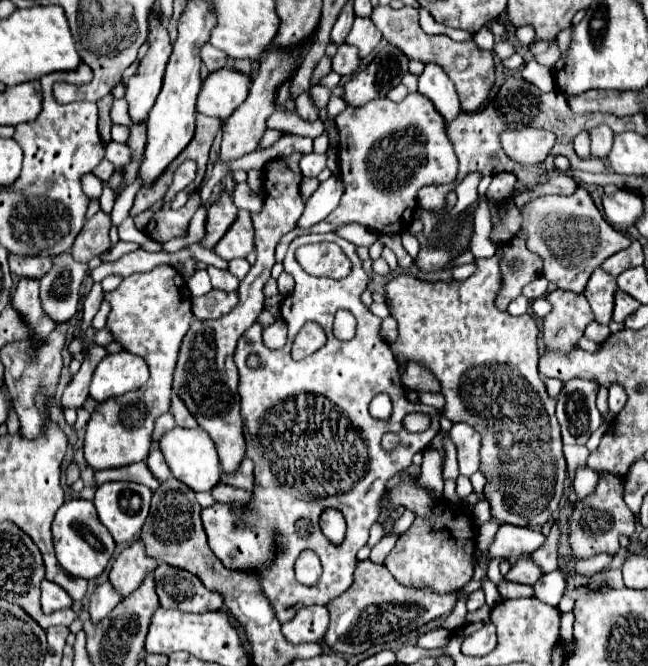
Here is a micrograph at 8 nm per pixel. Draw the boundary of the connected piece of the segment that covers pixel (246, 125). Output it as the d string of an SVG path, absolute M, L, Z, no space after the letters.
M311 39L295 53L285 53L285 51L271 51L265 55L265 59L261 59L259 69L255 71L253 77L253 85L249 89L249 95L245 99L245 103L241 107L237 107L237 111L233 111L233 115L229 115L229 119L223 121L223 143L221 143L221 163L229 163L233 159L239 159L251 151L257 149L263 133L265 133L265 121L267 117L275 111L275 89L289 79L289 75L293 75L297 71L297 67L301 65L307 49L311 45Z

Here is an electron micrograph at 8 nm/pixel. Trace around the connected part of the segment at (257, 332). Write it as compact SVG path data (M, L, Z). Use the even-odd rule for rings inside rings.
M335 233L301 235L289 245L283 261L285 271L295 279L293 292L283 299L280 307L288 327L287 345L269 353L261 343L263 327L253 323L253 327L241 335L235 349L243 435L247 443L245 455L255 463L253 499L245 505L215 503L201 511L209 547L215 557L231 571L251 571L261 577L261 591L273 605L281 625L289 623L299 609L327 605L349 589L357 565L355 555L367 545L369 527L381 515L387 481L403 473L413 463L413 455L425 451L441 429L439 411L435 407L423 403L413 405L403 393L397 361L389 345L379 337L381 319L361 301L369 277L361 267L357 247L349 243L353 271L341 281L311 277L297 263L295 251L301 245L321 241L343 243ZM339 309L351 311L357 319L357 335L351 341L337 341L333 337L333 317ZM307 321L317 321L323 327L327 342L311 357L293 361L293 339ZM249 355L259 357L259 369L243 365ZM379 393L391 397L393 413L389 419L375 419L369 413L369 403ZM409 411L429 413L433 419L431 427L425 433L407 433L401 419ZM381 433L397 433L397 449L385 451L381 447ZM325 509L341 511L347 521L347 535L341 545L329 543L321 533L319 515ZM303 549L315 551L323 565L321 579L311 587L299 583L293 573L293 563Z

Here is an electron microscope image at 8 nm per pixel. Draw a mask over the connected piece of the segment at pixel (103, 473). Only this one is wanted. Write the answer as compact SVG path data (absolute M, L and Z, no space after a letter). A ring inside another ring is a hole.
M143 461L127 465L127 467L119 467L119 469L101 469L95 471L95 483L107 483L107 481L133 481L133 483L143 483L147 485L151 491L155 491L159 487L159 481L149 473L147 465Z

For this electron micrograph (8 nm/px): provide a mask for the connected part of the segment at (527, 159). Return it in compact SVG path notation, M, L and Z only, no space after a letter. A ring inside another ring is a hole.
M521 129L501 133L501 147L509 159L521 165L537 165L547 159L551 147L555 145L555 135L543 129Z

